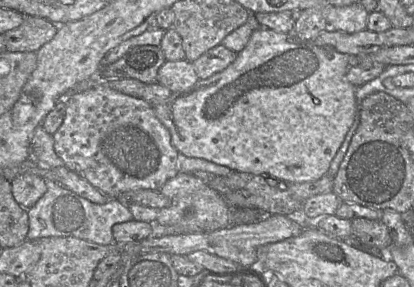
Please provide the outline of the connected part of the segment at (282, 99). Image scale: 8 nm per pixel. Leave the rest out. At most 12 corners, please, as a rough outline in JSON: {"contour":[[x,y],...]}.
{"contour":[[260,26],[155,105],[173,146],[316,181],[355,120],[355,55]]}

